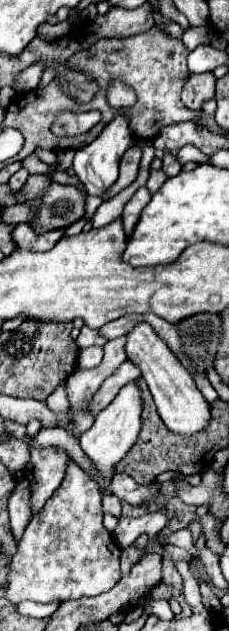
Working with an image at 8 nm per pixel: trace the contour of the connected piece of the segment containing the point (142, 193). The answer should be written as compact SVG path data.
M140 187L140 189L134 193L134 197L126 203L124 213L122 213L122 221L124 221L126 237L132 235L134 227L136 227L136 223L138 223L138 219L140 219L140 213L142 213L142 209L148 205L148 201L150 201L150 193L148 193L148 189L146 189L146 187Z

